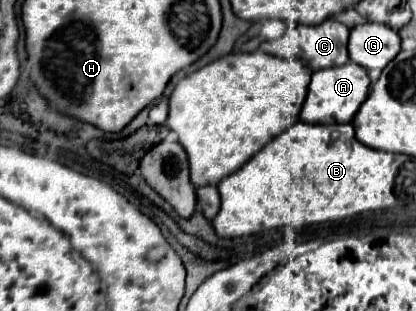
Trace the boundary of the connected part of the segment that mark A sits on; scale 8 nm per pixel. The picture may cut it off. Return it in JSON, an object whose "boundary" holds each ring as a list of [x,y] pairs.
{"boundary":[[[346,63],[340,67],[314,71],[300,119],[308,123],[324,123],[324,125],[332,121],[352,121],[360,105],[366,101],[368,89],[370,89],[370,77],[368,71],[362,69],[360,65]]]}

